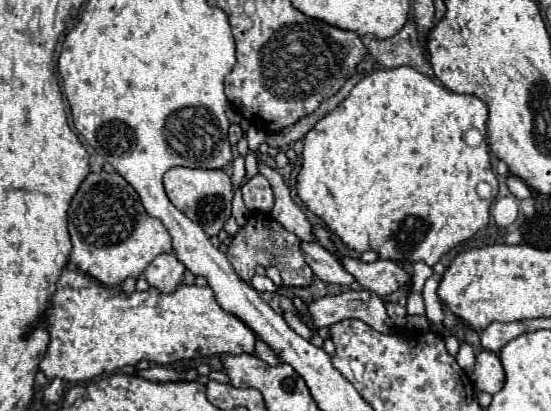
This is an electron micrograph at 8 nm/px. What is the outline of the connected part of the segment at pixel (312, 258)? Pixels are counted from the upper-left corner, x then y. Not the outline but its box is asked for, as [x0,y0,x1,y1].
[301,241,355,285]

